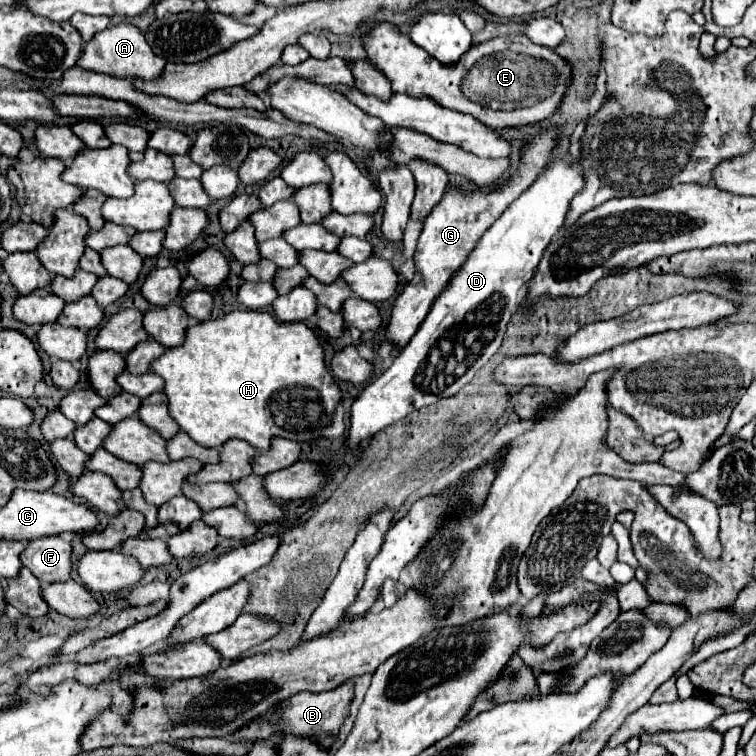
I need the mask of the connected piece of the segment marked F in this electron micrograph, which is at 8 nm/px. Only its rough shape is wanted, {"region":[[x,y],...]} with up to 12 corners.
{"region":[[61,535],[27,541],[19,559],[41,585],[69,581]]}

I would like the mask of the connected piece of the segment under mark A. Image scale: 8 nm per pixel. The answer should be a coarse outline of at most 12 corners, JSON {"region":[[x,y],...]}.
{"region":[[131,23],[85,43],[77,65],[87,71],[157,81],[157,57]]}

